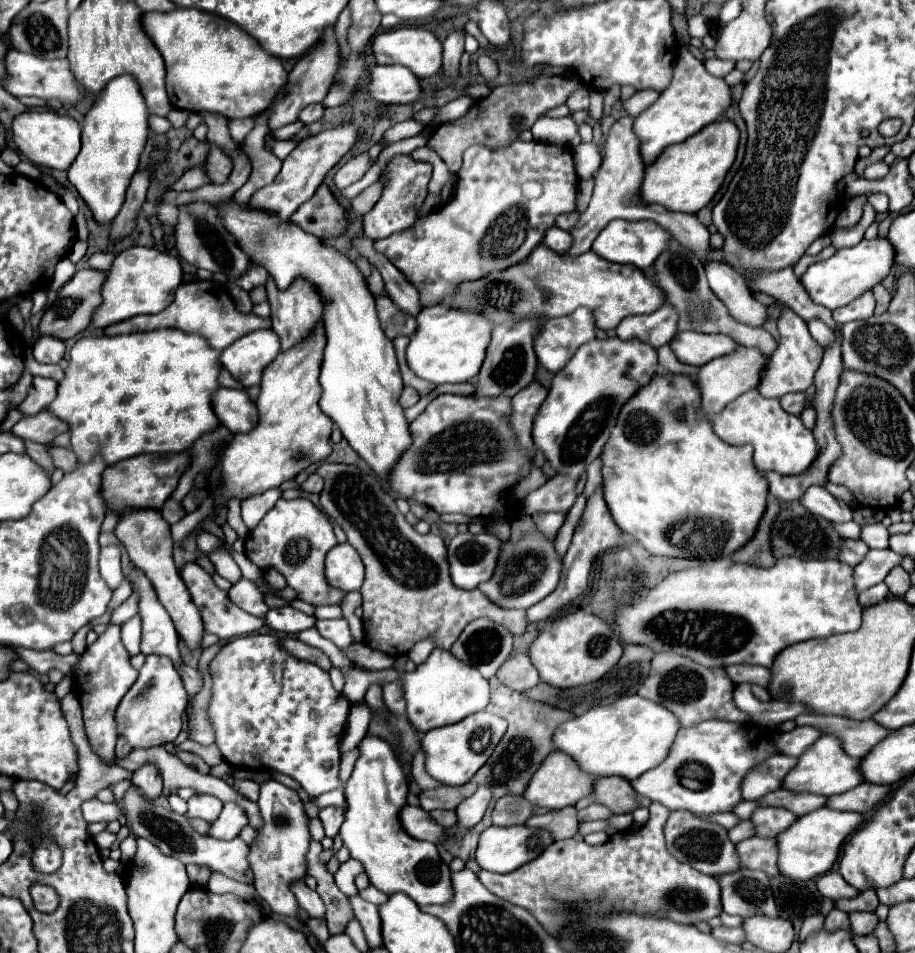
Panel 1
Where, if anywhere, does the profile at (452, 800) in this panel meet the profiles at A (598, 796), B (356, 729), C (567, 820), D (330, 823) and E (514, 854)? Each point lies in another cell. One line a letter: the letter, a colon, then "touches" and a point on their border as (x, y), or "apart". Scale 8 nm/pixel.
A: apart
B: apart
C: apart
D: apart
E: apart

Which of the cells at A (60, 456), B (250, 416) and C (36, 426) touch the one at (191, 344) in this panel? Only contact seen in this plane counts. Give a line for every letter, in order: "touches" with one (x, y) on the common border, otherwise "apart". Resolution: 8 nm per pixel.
A: touches (73, 453)
B: touches (213, 409)
C: touches (59, 418)

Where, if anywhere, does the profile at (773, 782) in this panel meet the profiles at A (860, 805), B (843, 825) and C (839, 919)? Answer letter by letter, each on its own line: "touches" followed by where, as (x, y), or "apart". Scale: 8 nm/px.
A: apart
B: apart
C: apart

